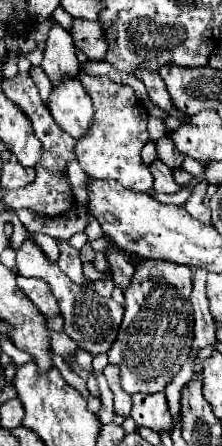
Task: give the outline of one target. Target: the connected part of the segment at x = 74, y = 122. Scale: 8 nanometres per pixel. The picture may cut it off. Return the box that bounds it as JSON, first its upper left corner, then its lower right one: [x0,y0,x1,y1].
[47,78,93,138]

